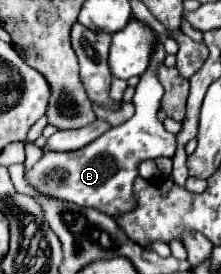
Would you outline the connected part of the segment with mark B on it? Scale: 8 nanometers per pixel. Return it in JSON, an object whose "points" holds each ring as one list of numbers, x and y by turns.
{"points":[[156,38,150,64,146,72,140,76,140,82,132,98,136,112,128,122,110,128,108,132,98,136,92,144,86,144,80,150,74,152,44,150,42,158,24,172,26,184,38,196,66,200,82,208,94,208,112,218,130,212,130,208,136,208,134,180,138,178,140,162,154,160,160,156,174,156,176,150,174,134,166,132,166,128,158,120,160,100,164,94,164,88,158,80,158,66,164,62,164,58,166,58,164,44,160,38]]}

